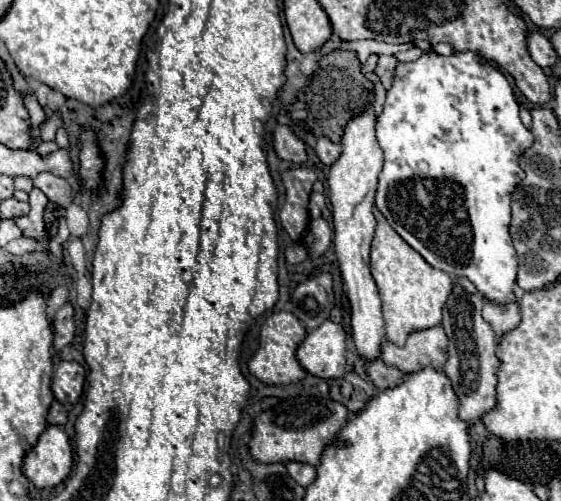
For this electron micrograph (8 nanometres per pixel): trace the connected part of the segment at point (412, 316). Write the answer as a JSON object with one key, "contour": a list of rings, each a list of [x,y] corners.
{"contour":[[[373,209],[377,227],[375,237],[371,243],[371,275],[377,283],[379,297],[381,297],[381,313],[385,321],[385,335],[391,343],[403,345],[407,335],[419,329],[429,329],[441,323],[441,309],[451,293],[451,277],[435,267],[427,267],[423,263],[423,257],[399,239],[399,235],[393,231],[393,227],[387,223],[387,219],[379,213],[379,209]]]}

